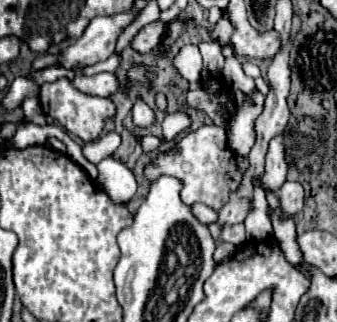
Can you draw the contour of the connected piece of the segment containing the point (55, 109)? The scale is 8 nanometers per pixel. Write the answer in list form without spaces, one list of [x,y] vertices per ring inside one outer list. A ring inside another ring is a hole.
[[[58,79],[54,83],[44,83],[40,87],[40,103],[42,103],[42,109],[46,111],[46,115],[50,115],[56,123],[60,123],[70,135],[80,137],[86,143],[96,141],[100,137],[102,129],[104,129],[106,119],[116,113],[114,105],[108,107],[108,97],[86,95],[86,93],[78,91],[72,85],[72,81],[68,81],[68,79]],[[110,111],[112,111],[112,115],[110,115]]]

